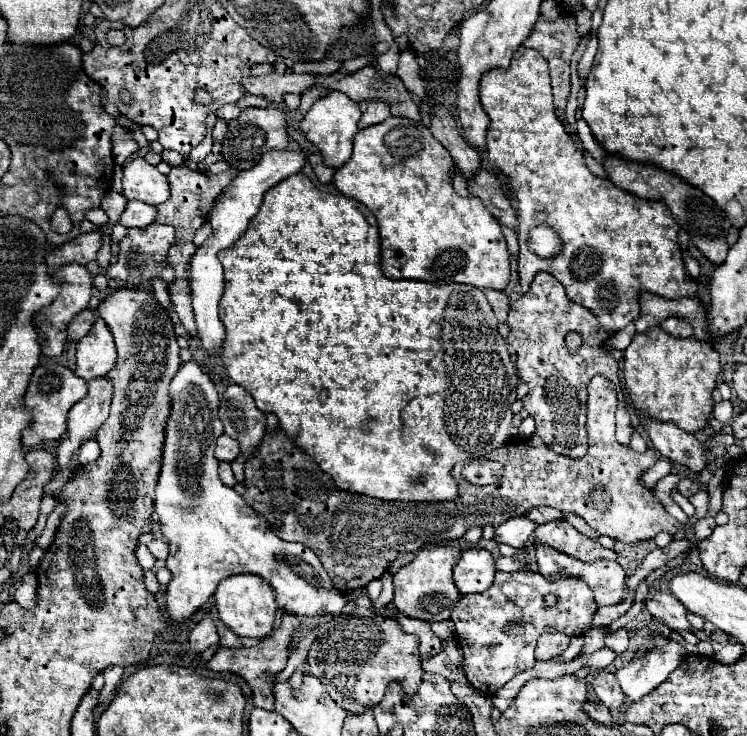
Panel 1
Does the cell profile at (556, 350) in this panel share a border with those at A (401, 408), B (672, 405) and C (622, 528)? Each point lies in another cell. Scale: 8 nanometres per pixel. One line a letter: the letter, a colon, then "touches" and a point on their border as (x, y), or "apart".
A: touches (513, 359)
B: touches (620, 369)
C: touches (585, 422)

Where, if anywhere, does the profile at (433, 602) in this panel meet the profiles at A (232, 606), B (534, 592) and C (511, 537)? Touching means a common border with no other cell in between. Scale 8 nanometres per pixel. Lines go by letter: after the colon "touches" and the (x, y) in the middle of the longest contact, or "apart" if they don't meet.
A: apart
B: touches (454, 607)
C: apart

